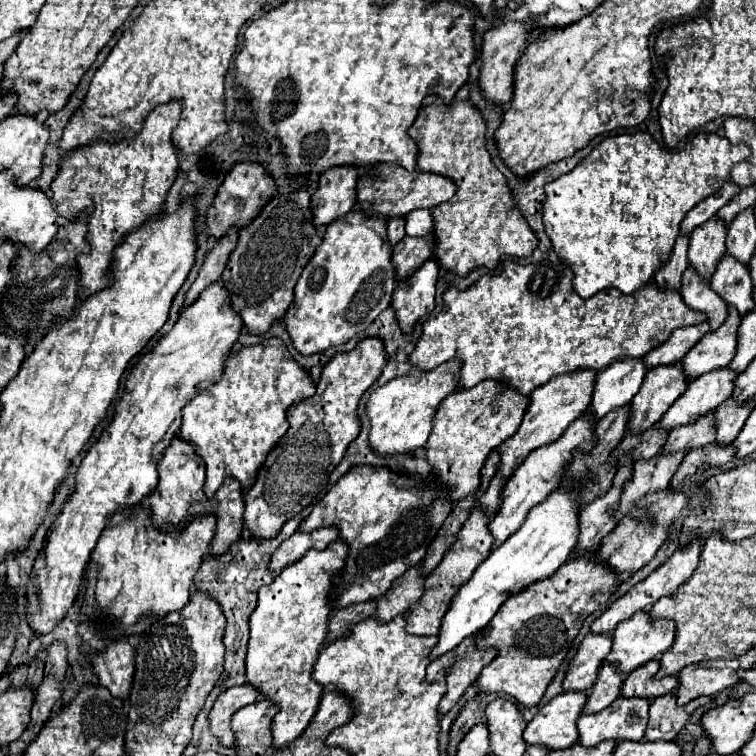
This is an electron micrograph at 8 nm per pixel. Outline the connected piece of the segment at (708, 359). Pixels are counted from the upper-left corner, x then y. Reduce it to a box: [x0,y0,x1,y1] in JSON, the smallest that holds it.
[682,304,742,380]

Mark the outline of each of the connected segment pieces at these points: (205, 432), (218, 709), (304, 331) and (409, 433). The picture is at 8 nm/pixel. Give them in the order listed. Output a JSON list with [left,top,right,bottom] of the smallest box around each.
[[180,338,316,500],[210,684,260,748],[284,210,396,356],[368,360,462,454]]

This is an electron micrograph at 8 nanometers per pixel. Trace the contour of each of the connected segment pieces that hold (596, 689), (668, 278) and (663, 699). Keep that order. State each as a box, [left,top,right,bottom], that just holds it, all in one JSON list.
[[582,664,624,714],[654,234,688,290],[646,694,702,740]]

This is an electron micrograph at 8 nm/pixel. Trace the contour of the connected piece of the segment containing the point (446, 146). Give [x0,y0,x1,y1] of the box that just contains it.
[408,96,538,276]

